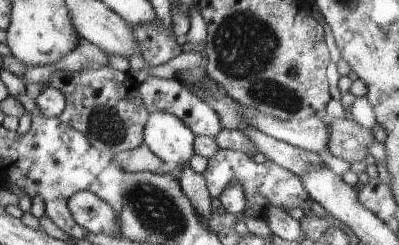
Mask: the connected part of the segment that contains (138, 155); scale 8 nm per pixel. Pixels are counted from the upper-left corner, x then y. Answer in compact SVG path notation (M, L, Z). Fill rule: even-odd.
M144 143L135 149L115 153L112 159L125 172L167 172L167 164L157 158Z

